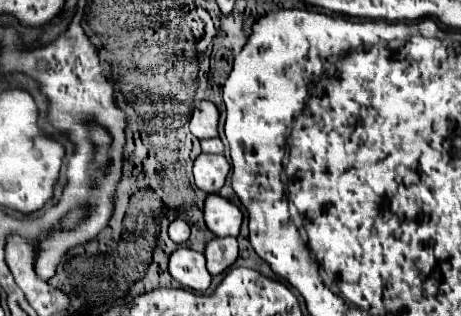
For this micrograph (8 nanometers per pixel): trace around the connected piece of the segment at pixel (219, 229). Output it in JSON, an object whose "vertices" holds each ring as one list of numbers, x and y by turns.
{"vertices":[[208,194,204,222,216,236,238,236,242,226,242,212,232,200,220,194]]}

